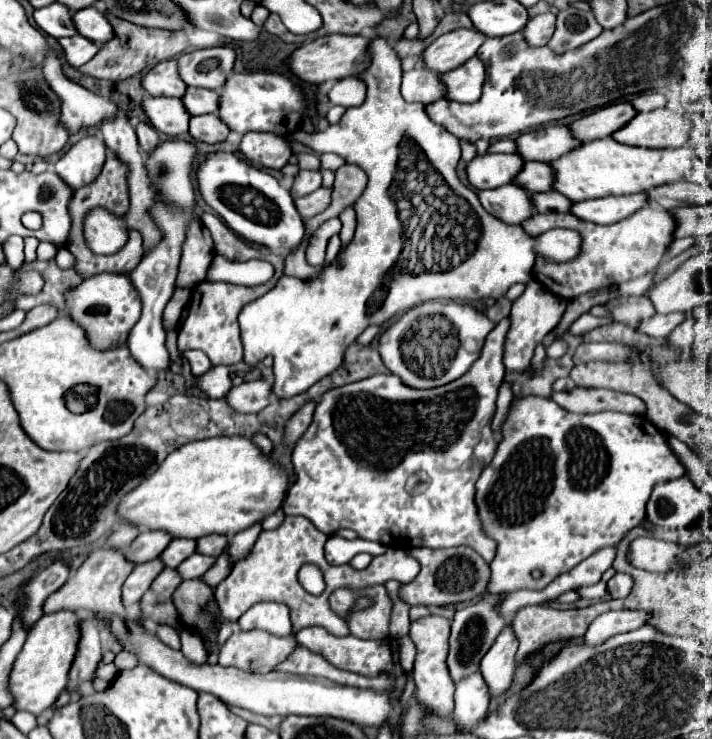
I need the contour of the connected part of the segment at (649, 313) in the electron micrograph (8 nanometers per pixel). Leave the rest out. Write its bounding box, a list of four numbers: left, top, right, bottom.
[608,296,656,330]

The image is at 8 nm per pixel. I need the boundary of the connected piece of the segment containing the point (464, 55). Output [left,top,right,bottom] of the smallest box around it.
[422,30,484,74]

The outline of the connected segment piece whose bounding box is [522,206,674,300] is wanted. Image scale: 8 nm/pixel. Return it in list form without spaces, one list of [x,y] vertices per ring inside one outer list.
[[[644,206],[640,208],[640,212],[634,212],[632,216],[610,226],[600,226],[600,224],[578,220],[570,212],[566,214],[546,212],[546,214],[536,214],[524,220],[522,228],[530,236],[538,236],[552,228],[572,228],[582,234],[584,238],[582,254],[576,260],[566,262],[566,264],[550,264],[550,262],[538,260],[534,268],[534,276],[536,280],[540,280],[540,284],[544,284],[544,288],[548,288],[556,296],[560,294],[566,300],[574,300],[586,292],[600,290],[610,284],[622,284],[622,282],[640,278],[656,270],[662,256],[666,254],[668,244],[672,242],[672,232],[674,232],[672,222],[674,220],[668,210],[654,210],[650,206]]]

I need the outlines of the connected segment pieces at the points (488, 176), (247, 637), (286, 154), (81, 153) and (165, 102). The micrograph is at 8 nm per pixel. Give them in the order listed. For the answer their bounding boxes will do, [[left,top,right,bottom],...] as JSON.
[[466,154,524,190],[220,630,296,674],[240,132,292,170],[56,136,104,190],[142,96,188,138]]

